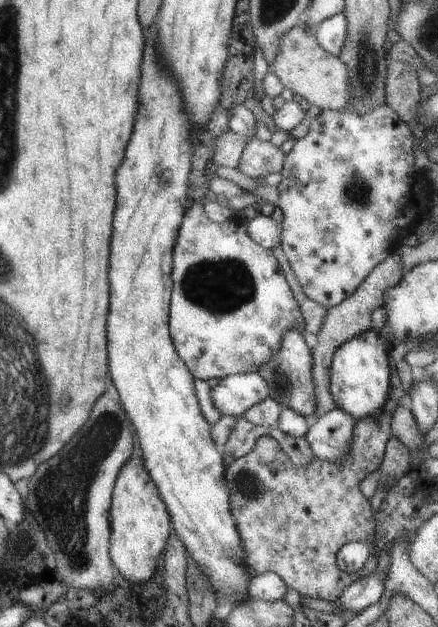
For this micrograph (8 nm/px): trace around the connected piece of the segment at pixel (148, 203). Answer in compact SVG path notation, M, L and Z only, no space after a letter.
M145 45L145 51L143 51L143 61L141 61L141 81L139 81L139 99L141 99L141 105L137 109L137 115L135 115L135 123L133 123L133 133L131 133L131 139L125 147L125 159L121 161L117 173L115 173L115 185L117 185L117 195L115 195L115 213L113 213L113 235L111 235L111 255L109 255L109 315L107 315L107 367L109 367L109 375L119 391L119 401L120 406L125 411L131 425L133 426L135 437L137 437L137 445L139 445L141 450L141 459L143 459L143 467L147 471L147 475L151 477L151 481L157 487L157 493L169 513L169 521L171 521L171 528L175 531L175 537L177 541L185 547L185 551L188 553L188 557L193 559L193 563L197 565L197 569L201 569L201 573L207 577L211 589L221 595L225 599L227 597L235 597L237 601L245 599L245 597L250 597L247 595L247 583L249 578L245 575L245 567L243 567L243 548L241 547L241 539L239 539L239 533L235 529L235 522L230 514L228 495L229 491L227 489L226 481L223 477L223 463L221 461L222 452L214 443L213 438L210 434L210 425L201 411L199 411L199 405L197 405L197 397L195 397L194 389L194 377L189 373L189 369L185 367L183 360L177 355L175 347L173 347L173 342L171 341L169 328L168 328L168 315L170 293L171 293L171 266L172 266L172 251L175 245L175 240L177 237L177 232L179 225L181 225L181 220L183 219L183 214L186 212L186 202L188 201L188 179L189 173L191 173L191 155L192 153L191 139L189 139L189 121L185 117L185 109L181 107L181 91L177 89L177 81L173 81L173 77L169 77L169 73L161 71L159 65L155 63L155 53L151 49L151 45Z

